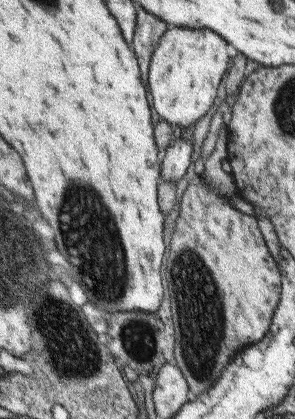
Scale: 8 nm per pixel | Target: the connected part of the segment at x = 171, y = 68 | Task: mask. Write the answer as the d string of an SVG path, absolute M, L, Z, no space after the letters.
M168 27L164 34L160 35L158 44L154 46L154 52L150 56L146 87L150 89L150 97L153 99L153 108L157 118L163 119L176 127L188 127L196 123L214 103L218 83L228 67L228 55L226 55L226 43L222 37L218 37L212 31L196 31L188 28Z

